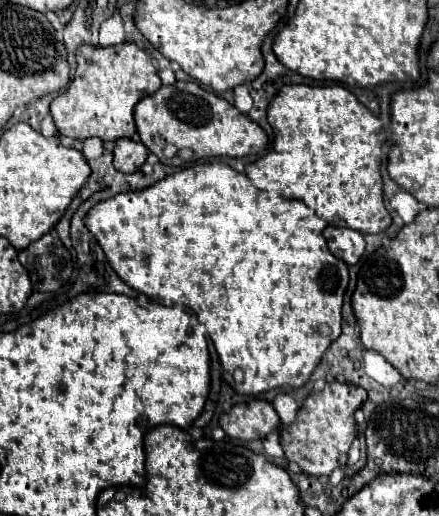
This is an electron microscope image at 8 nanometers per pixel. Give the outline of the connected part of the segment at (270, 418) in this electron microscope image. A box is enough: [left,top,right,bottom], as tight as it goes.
[219,399,279,441]

